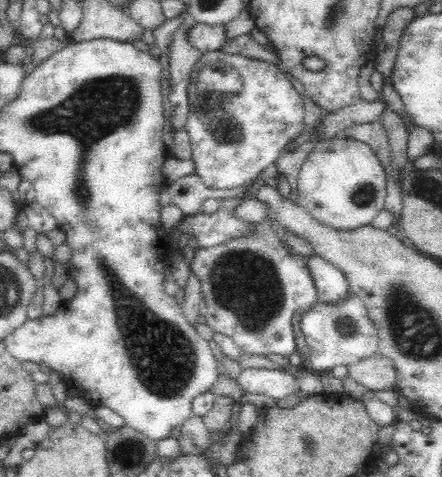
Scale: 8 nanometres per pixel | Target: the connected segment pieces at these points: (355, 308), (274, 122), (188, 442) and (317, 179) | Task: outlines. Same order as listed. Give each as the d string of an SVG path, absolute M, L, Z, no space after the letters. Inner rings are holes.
M353 292L340 304L317 302L301 316L300 328L305 336L310 358L304 363L313 372L330 371L334 366L345 365L370 358L378 352L377 330L368 316L364 303Z
M206 51L194 65L188 86L190 113L185 129L189 135L197 175L215 189L236 188L255 180L258 174L284 154L288 142L308 128L304 123L302 96L286 78L281 66L240 54ZM216 61L236 67L242 78L240 93L220 93L216 90L196 91L196 76L208 63Z
M190 415L181 425L177 436L181 454L200 454L211 445L211 432L201 416Z
M332 138L318 142L303 162L297 176L300 206L318 222L338 230L370 225L385 210L386 172L366 142Z

